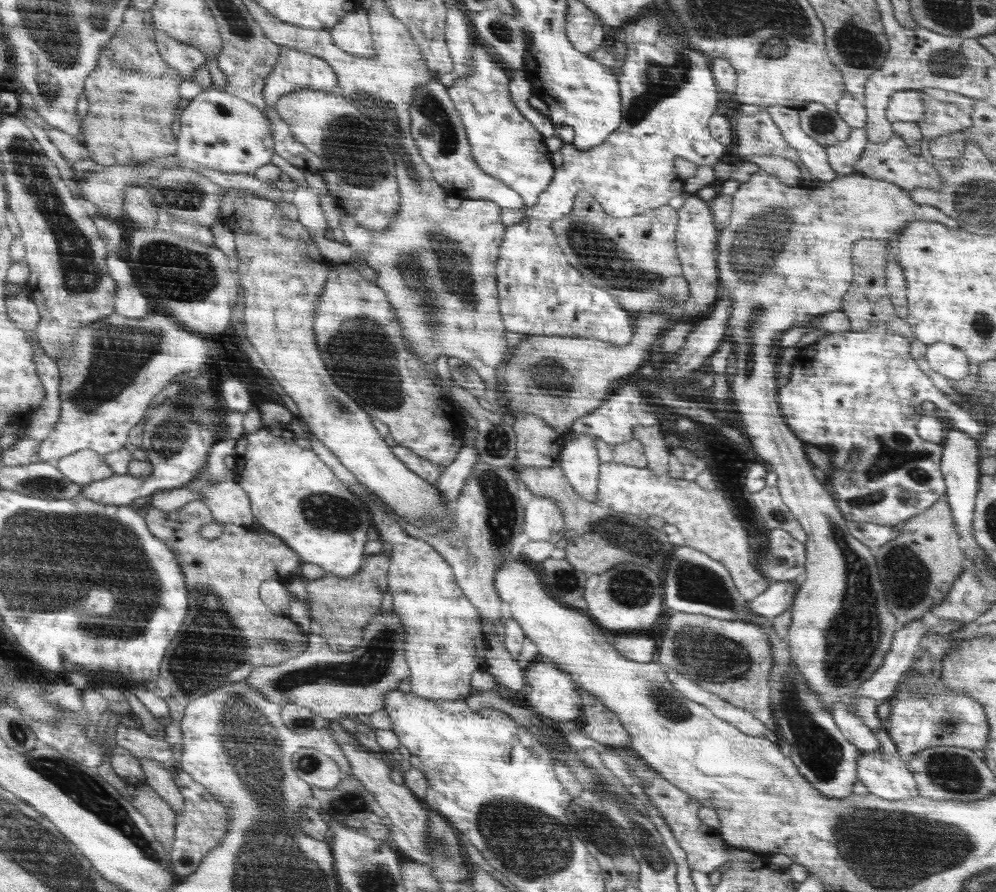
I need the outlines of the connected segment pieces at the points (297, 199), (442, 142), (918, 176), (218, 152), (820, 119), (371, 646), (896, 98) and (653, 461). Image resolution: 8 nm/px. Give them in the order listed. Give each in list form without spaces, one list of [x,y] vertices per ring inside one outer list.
[[[305,171],[305,178],[308,187],[296,187],[290,192],[287,201],[296,206],[298,221],[305,225],[311,233],[332,234],[326,223],[324,211],[320,207],[321,194],[327,194],[329,190],[319,173]]]
[[[438,79],[415,88],[413,106],[410,108],[410,130],[420,148],[433,177],[450,196],[470,200],[489,200],[502,208],[523,208],[525,201],[513,188],[484,172],[473,156],[467,132],[460,115],[450,100],[448,89]]]
[[[895,134],[885,143],[866,142],[860,160],[855,164],[855,172],[858,175],[866,175],[900,185],[908,192],[912,192],[915,188],[931,188],[934,190],[943,186],[943,180],[937,168],[934,168],[933,164],[930,164],[921,155],[910,153],[906,143]]]
[[[217,87],[206,89],[181,112],[182,128],[178,136],[178,162],[192,161],[198,165],[224,172],[253,174],[268,164],[274,154],[271,120],[263,112],[228,91]]]
[[[810,103],[799,107],[801,128],[825,149],[844,142],[851,132],[837,111],[830,110],[825,104]]]
[[[381,610],[374,614],[371,622],[365,627],[365,634],[361,644],[350,653],[340,653],[326,646],[323,638],[317,630],[310,632],[309,648],[296,658],[285,660],[282,664],[274,666],[262,666],[257,668],[244,681],[251,687],[266,696],[267,699],[284,706],[290,703],[298,704],[312,712],[319,714],[322,718],[335,721],[343,716],[354,718],[358,714],[372,714],[377,710],[385,708],[385,694],[398,689],[398,684],[404,678],[410,676],[408,658],[405,656],[405,636],[402,630],[401,617],[394,610],[381,615]]]
[[[920,89],[893,92],[886,107],[886,120],[890,123],[922,122],[925,119],[925,101],[921,99],[923,94]]]
[[[636,425],[632,432],[645,448],[648,469],[658,476],[668,475],[670,448],[664,443],[665,434],[660,433],[659,425]]]

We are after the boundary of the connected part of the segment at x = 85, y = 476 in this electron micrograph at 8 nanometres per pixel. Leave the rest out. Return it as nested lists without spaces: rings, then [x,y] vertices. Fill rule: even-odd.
[[[80,451],[62,459],[58,464],[60,471],[72,482],[86,485],[112,478],[116,472],[96,451]]]

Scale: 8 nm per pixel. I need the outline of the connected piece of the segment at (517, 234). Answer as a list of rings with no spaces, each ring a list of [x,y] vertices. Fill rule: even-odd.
[[[526,218],[506,227],[496,271],[502,320],[507,331],[527,336],[598,338],[602,342],[606,340],[612,346],[620,347],[628,346],[630,340],[634,338],[634,331],[630,326],[630,314],[620,306],[618,300],[614,300],[614,296],[604,292],[605,289],[590,284],[576,268],[568,264],[550,223],[545,220]]]

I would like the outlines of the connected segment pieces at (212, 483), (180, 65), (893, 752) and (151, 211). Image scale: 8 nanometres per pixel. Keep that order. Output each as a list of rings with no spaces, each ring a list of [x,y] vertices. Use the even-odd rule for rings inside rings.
[[[210,466],[202,469],[197,479],[188,484],[189,489],[196,489],[210,505],[213,515],[221,522],[251,526],[256,518],[251,513],[251,502],[246,491],[238,484],[235,477],[225,480],[211,478]]]
[[[156,29],[156,42],[162,58],[177,68],[186,81],[192,80],[196,70],[208,62],[209,56],[201,48],[171,37],[166,31]]]
[[[885,727],[873,732],[880,742],[876,751],[863,753],[858,776],[868,792],[886,800],[904,800],[919,795],[913,774],[906,768]]]
[[[142,185],[131,186],[127,190],[124,211],[128,217],[139,223],[141,228],[156,228],[160,224],[160,210],[150,201],[148,188]]]

